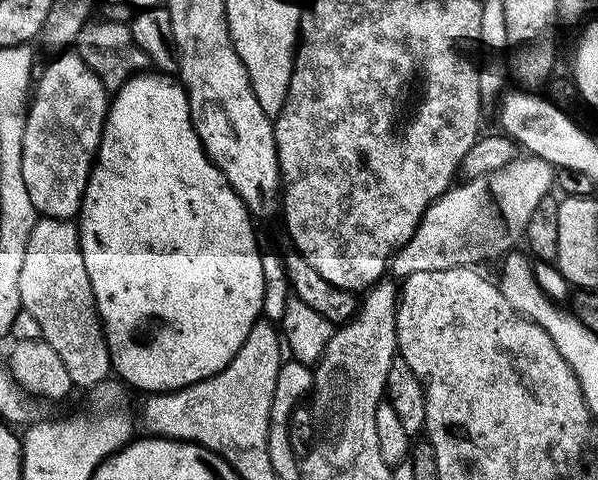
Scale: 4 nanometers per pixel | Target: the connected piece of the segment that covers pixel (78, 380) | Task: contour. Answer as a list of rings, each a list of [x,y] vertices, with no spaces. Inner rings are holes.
[[[38,218],[27,241],[26,258],[23,259],[22,274],[19,275],[19,293],[22,308],[33,315],[42,329],[42,340],[47,342],[61,357],[76,388],[96,388],[112,372],[109,345],[104,339],[104,329],[94,303],[94,291],[83,266],[79,227],[67,219]]]

